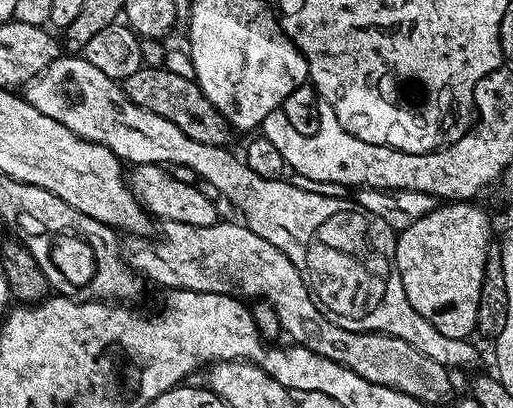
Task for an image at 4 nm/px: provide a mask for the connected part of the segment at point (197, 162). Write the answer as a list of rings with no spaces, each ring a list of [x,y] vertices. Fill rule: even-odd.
[[[83,55],[56,57],[41,74],[31,78],[23,86],[23,96],[31,103],[31,107],[35,107],[35,111],[43,111],[43,115],[55,119],[55,123],[63,123],[67,131],[79,135],[84,141],[107,147],[122,163],[128,163],[130,166],[154,164],[191,167],[198,179],[206,186],[214,185],[245,216],[242,217],[244,224],[248,225],[251,231],[255,231],[255,235],[279,247],[279,251],[283,251],[283,255],[287,255],[287,259],[295,263],[301,281],[309,288],[312,300],[336,321],[337,327],[356,333],[390,333],[403,339],[403,343],[411,343],[415,351],[423,351],[427,359],[435,359],[435,363],[450,371],[469,369],[480,359],[481,353],[472,345],[472,340],[447,339],[447,335],[439,335],[439,331],[435,331],[435,327],[431,327],[431,323],[427,323],[427,319],[423,319],[423,315],[419,315],[419,311],[411,307],[407,291],[403,291],[403,279],[399,279],[395,263],[397,233],[386,221],[379,219],[379,215],[371,215],[371,211],[357,204],[356,200],[327,198],[300,190],[299,187],[293,186],[289,179],[276,181],[255,175],[255,171],[251,171],[251,167],[247,167],[240,156],[235,157],[228,153],[228,148],[199,143],[199,139],[183,135],[183,131],[179,131],[175,123],[163,119],[163,115],[155,115],[131,103],[124,88],[107,75],[103,75],[99,67],[87,63]]]

